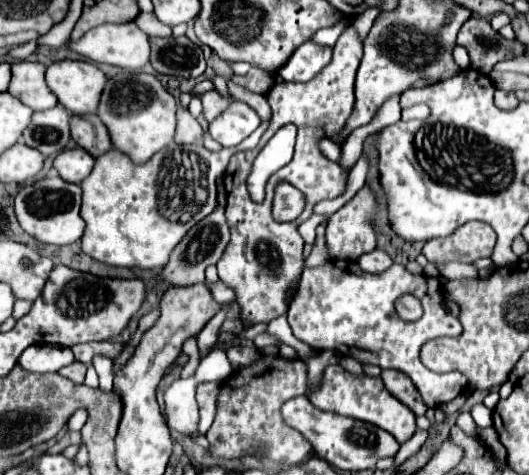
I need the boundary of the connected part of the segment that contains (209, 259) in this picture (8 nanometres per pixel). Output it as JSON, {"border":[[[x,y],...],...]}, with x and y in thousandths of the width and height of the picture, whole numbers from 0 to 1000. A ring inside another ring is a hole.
{"border":[[[408,438],[401,451],[393,451],[393,459],[378,463],[371,476],[363,476],[363,484],[355,484],[352,497],[325,526],[321,547],[314,552],[314,560],[302,573],[306,606],[318,606],[318,602],[363,602],[363,598],[386,594],[389,560],[408,556],[416,547],[416,539],[427,526],[431,509],[435,509],[435,484],[431,484],[431,472],[427,472],[423,438]]]}

